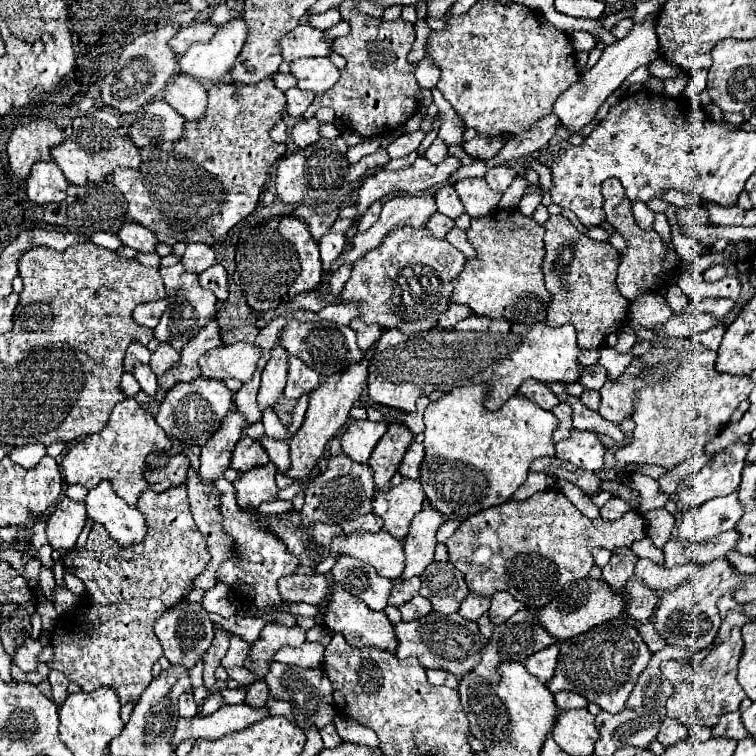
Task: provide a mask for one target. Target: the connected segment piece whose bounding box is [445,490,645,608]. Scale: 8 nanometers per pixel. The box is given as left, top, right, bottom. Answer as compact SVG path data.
M543 490L533 494L523 502L503 502L495 508L477 512L475 516L461 522L455 534L445 542L449 550L449 562L459 568L465 576L465 582L471 592L479 596L493 596L495 592L509 592L515 600L523 602L529 608L541 608L547 604L547 594L561 592L563 586L571 580L587 578L593 568L593 548L605 548L615 554L619 548L629 548L635 540L645 538L645 520L639 512L631 510L619 520L603 520L585 518L561 492Z

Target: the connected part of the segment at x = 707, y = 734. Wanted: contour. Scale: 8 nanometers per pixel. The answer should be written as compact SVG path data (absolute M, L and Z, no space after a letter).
M690 726L688 730L688 738L691 740L697 740L697 742L703 742L703 740L709 740L711 738L711 728L700 728L702 726Z

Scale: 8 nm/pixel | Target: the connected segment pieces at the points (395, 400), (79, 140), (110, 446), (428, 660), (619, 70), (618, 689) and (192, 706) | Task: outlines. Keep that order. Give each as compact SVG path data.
M471 316L461 320L453 328L435 326L419 336L407 336L401 334L397 328L391 328L381 334L379 342L373 348L373 356L369 362L369 376L367 376L367 394L369 400L375 404L391 406L403 412L413 412L415 400L419 396L431 394L433 390L451 392L453 388L461 388L469 384L491 384L489 398L485 400L485 404L489 410L497 410L501 408L503 402L507 402L511 396L517 394L517 388L527 378L535 378L545 384L577 382L581 372L585 370L585 366L579 364L577 356L579 356L579 346L573 324L565 324L561 328L551 328L541 322L525 326L509 320L489 320L481 316Z
M79 106L79 114L71 116L71 126L73 126L71 136L63 144L59 144L57 148L51 150L53 162L57 162L57 166L63 170L69 184L79 184L79 186L85 186L87 182L99 184L119 166L139 170L141 148L135 148L135 144L131 144L131 140L127 140L127 134L121 134L123 118L117 116L115 112L113 112L113 116L109 116L109 114L111 114L111 110L107 112L107 108Z
M125 398L109 416L107 426L91 436L85 436L75 446L71 446L69 454L65 454L61 466L63 476L69 486L79 484L87 490L95 488L101 480L109 480L111 488L119 498L127 504L135 506L141 492L149 490L149 482L145 480L145 458L151 452L167 454L171 448L171 440L163 432L163 428L155 422L153 414L139 406L133 398Z
M429 612L427 616L413 620L413 622L399 622L395 624L395 634L399 636L399 646L393 652L397 658L409 658L415 656L423 668L439 668L453 672L457 678L471 672L483 654L483 648L489 640L479 632L477 622L471 622L463 618L461 614L437 614Z
M647 16L643 24L637 24L629 36L623 40L617 40L613 46L607 46L599 58L599 62L585 72L579 82L575 82L571 88L567 88L559 98L555 100L555 114L559 118L559 128L565 128L565 134L579 134L597 114L599 106L605 102L605 98L617 90L623 80L639 66L653 62L659 58L659 44L655 34L655 16Z
M625 616L609 620L601 626L595 626L575 638L569 638L559 644L559 662L555 676L549 682L549 690L555 694L559 690L571 690L585 696L589 702L595 702L605 712L617 714L625 708L625 702L651 660L651 652L637 628L627 622Z
M185 692L183 696L179 696L177 708L179 708L179 716L183 716L183 718L197 716L197 704L193 700L193 692Z

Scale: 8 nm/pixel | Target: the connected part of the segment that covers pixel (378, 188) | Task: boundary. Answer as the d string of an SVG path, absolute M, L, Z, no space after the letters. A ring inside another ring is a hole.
M447 156L447 160L443 160L441 164L431 164L431 162L427 162L425 158L417 158L417 160L415 160L409 168L405 168L405 170L397 170L397 172L377 170L377 172L371 174L369 178L365 178L363 186L359 188L359 200L355 202L357 216L353 218L349 230L357 230L357 224L359 224L359 220L363 218L363 212L365 212L375 200L381 200L381 198L387 196L389 192L391 192L391 194L397 194L397 192L403 192L403 194L419 194L419 192L425 192L425 190L429 190L431 186L447 180L459 166L461 166L461 162L459 162L455 156Z

